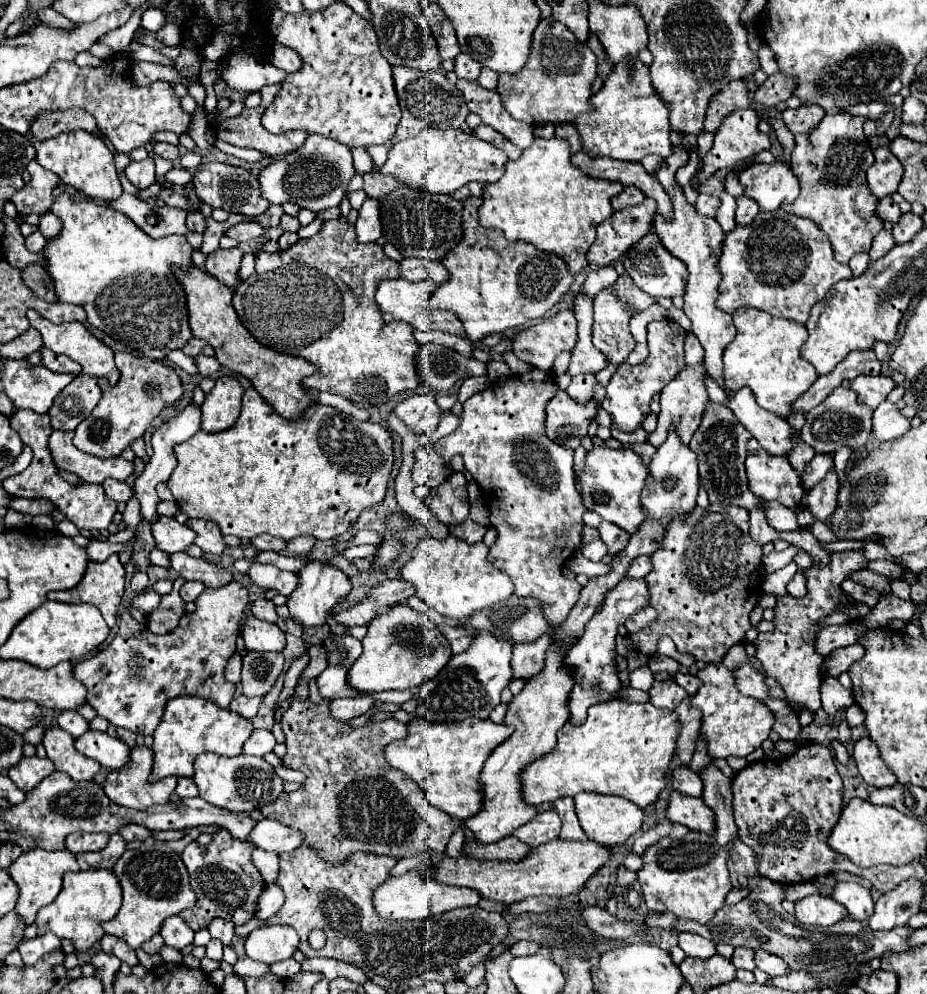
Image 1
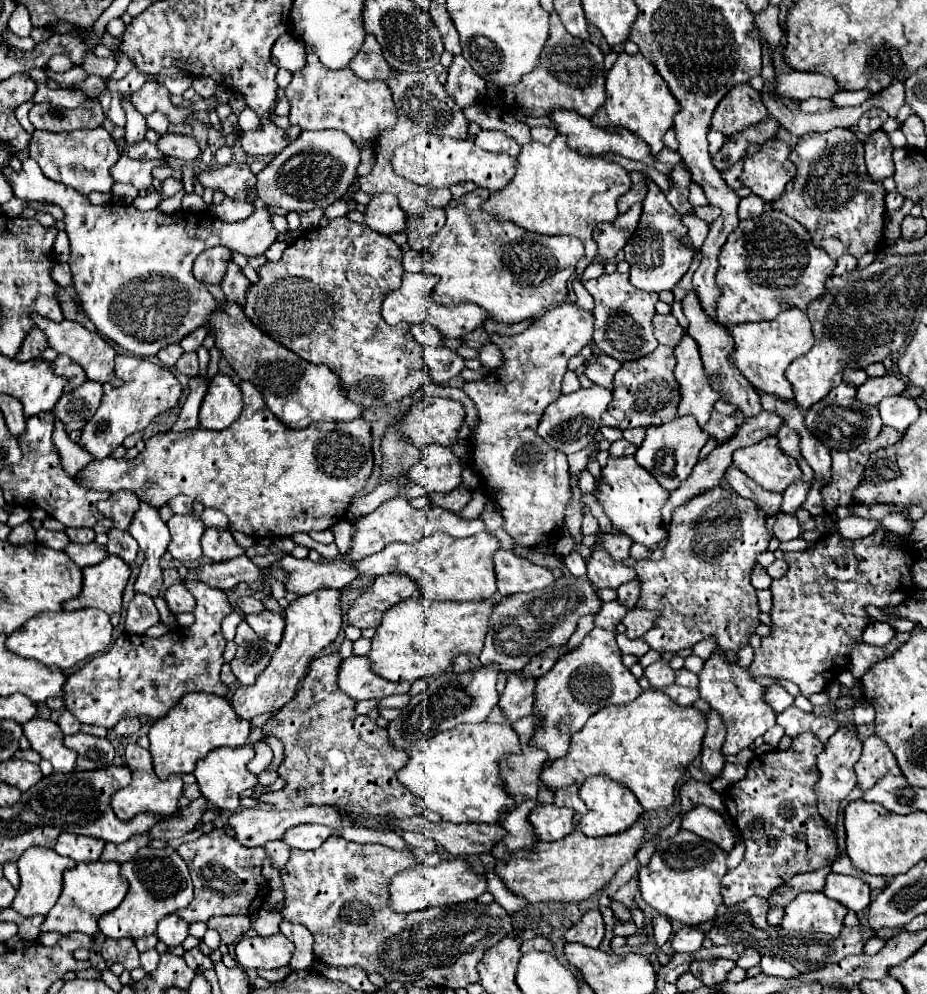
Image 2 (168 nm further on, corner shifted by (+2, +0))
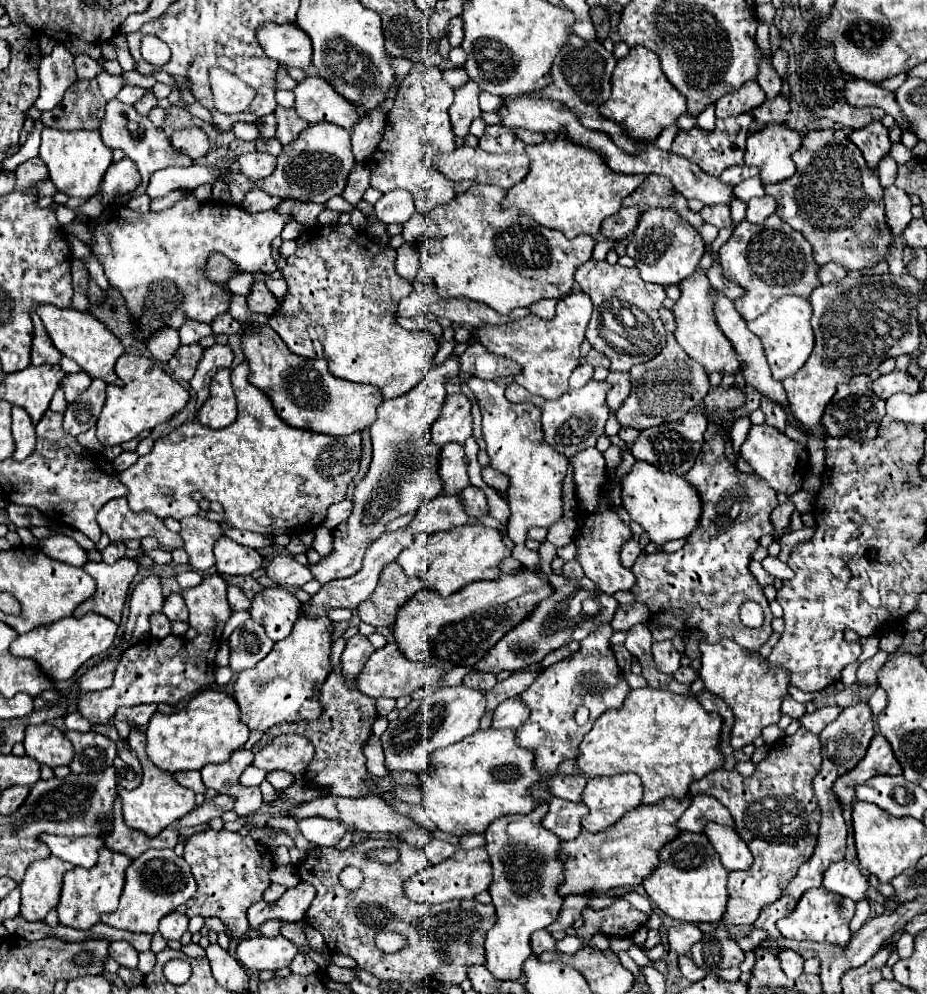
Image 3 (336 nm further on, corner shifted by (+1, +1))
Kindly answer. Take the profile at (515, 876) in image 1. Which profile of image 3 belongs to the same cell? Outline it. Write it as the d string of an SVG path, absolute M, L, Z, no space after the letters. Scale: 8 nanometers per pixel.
M667 797L655 805L639 805L605 831L591 833L583 829L577 839L563 841L559 857L565 863L565 883L559 887L559 893L567 897L569 893L605 893L613 887L639 885L657 869L661 847L671 843L681 833L675 823L689 805L689 797Z

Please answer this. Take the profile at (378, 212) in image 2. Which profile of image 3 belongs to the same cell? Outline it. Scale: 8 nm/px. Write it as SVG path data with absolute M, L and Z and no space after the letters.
M395 189L395 191L383 193L383 197L375 203L375 215L387 225L389 223L403 225L413 213L415 213L413 195L405 189Z

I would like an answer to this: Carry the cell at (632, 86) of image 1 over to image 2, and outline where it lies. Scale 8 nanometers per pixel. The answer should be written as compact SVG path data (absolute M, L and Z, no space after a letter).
M620 52L614 66L606 74L604 92L606 102L590 118L590 122L598 126L622 126L632 134L638 134L638 138L642 138L650 146L652 154L658 156L658 152L664 148L662 136L672 128L672 118L680 106L676 106L676 98L672 98L672 92L668 90L660 74L656 74L652 62L648 62L648 58L644 58L640 52Z

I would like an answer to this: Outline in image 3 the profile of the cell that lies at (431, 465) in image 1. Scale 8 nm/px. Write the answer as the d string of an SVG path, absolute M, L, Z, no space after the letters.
M449 443L441 451L441 479L443 479L443 493L449 495L459 495L467 485L469 485L469 475L467 475L467 457L465 457L465 447L459 443Z

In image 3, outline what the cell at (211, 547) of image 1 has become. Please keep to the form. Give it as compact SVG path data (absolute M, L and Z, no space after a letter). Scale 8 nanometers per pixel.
M229 537L217 541L215 557L217 557L215 567L217 573L221 575L251 575L263 565L263 557L255 549L239 545Z

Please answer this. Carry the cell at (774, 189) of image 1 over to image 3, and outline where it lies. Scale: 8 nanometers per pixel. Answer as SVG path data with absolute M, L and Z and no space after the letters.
M769 123L769 125L765 125L765 129L761 129L749 137L745 165L759 167L763 183L779 183L779 181L793 177L795 163L793 163L791 155L797 149L801 149L801 133L799 131L793 131L783 123Z

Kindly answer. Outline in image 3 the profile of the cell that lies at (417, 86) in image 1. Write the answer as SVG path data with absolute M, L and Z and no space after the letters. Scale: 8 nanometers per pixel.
M415 65L411 73L403 79L399 99L387 115L387 125L383 139L373 153L371 163L371 187L387 193L391 189L407 189L415 197L417 211L429 215L429 211L439 203L449 203L455 197L453 181L449 181L435 163L423 163L439 153L451 153L455 145L453 129L449 125L447 109L453 103L453 87L443 81L443 71L439 67Z

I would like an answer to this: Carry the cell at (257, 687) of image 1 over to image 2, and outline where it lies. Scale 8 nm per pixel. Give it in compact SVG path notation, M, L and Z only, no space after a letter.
M244 620L238 624L234 642L236 642L238 650L236 650L234 660L230 662L232 672L242 686L252 686L256 682L256 678L270 664L276 646L260 640Z

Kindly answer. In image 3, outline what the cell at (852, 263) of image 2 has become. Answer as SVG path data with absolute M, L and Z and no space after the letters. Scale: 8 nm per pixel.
M825 265L825 267L821 267L819 269L819 273L817 273L817 277L819 277L819 281L823 283L823 285L827 285L827 283L837 283L839 279L843 279L847 275L847 269L841 269L841 265Z

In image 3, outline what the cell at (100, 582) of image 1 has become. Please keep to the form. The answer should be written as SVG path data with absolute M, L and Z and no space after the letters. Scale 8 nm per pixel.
M121 559L115 565L107 563L85 563L83 569L95 577L97 591L75 609L75 617L83 617L87 613L99 613L109 617L111 621L121 621L121 611L125 607L125 599L129 593L129 585L139 571L139 565L133 559Z

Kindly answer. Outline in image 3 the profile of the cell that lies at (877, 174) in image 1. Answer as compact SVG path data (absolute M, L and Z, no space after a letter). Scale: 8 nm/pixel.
M873 121L863 129L849 131L849 139L861 149L869 167L877 167L879 161L883 159L883 155L889 153L889 149L891 149L889 133L881 121Z

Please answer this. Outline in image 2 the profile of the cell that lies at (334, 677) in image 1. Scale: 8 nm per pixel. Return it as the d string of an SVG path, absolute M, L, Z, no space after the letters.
M350 656L338 668L338 688L354 700L380 700L390 694L406 694L410 690L410 682L384 682L368 670L366 656Z

